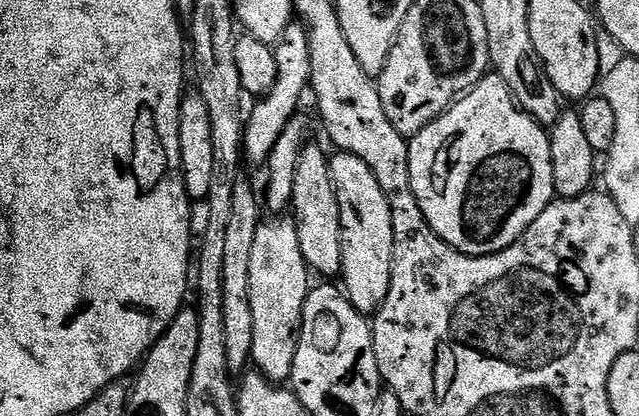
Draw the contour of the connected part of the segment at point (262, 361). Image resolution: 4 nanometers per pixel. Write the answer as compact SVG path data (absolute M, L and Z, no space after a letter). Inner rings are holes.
M280 214L265 217L257 229L251 255L249 296L252 305L253 346L250 356L253 367L275 384L289 381L292 364L295 363L303 304L310 289L308 276L310 269L300 252L300 240L293 217Z

